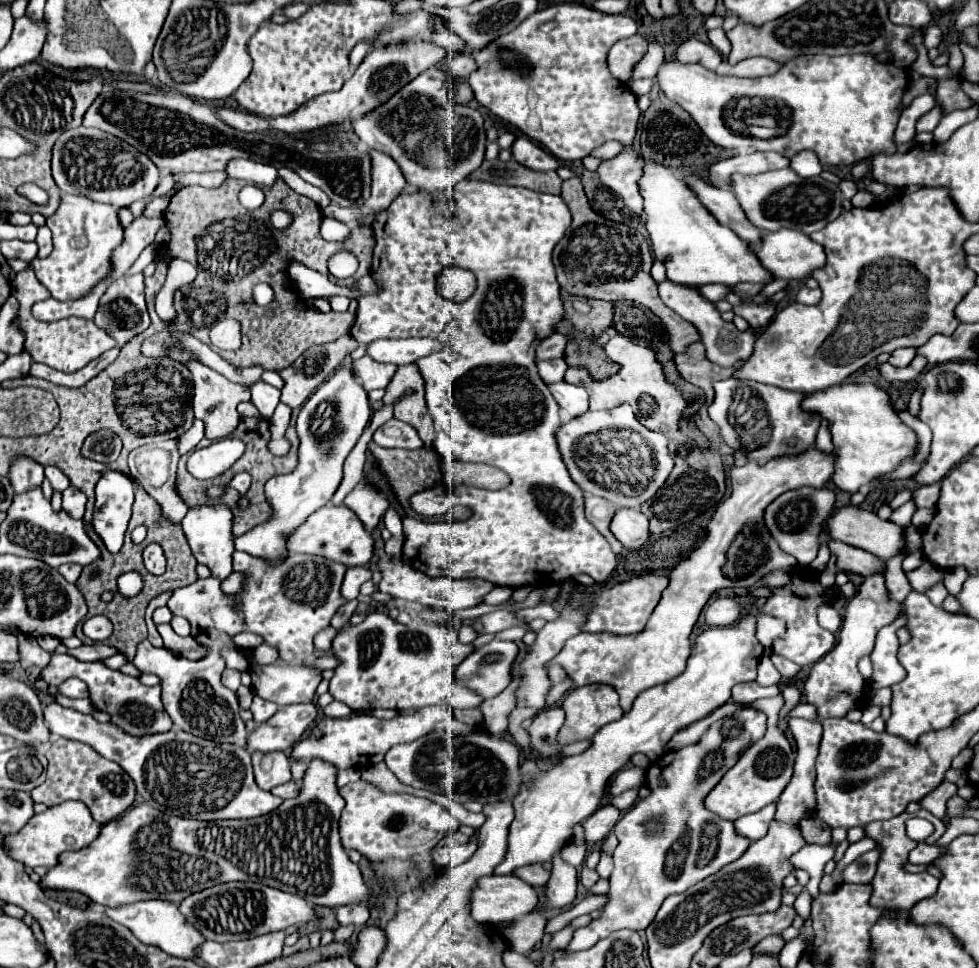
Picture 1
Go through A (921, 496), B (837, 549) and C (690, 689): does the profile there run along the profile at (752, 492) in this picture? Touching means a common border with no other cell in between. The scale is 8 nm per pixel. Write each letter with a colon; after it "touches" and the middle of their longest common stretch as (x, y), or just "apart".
A: apart
B: apart
C: touches (663, 683)

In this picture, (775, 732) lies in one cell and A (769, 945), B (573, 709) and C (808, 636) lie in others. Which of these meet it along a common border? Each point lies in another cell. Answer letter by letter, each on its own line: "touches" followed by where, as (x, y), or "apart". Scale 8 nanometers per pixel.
A: apart
B: apart
C: apart

